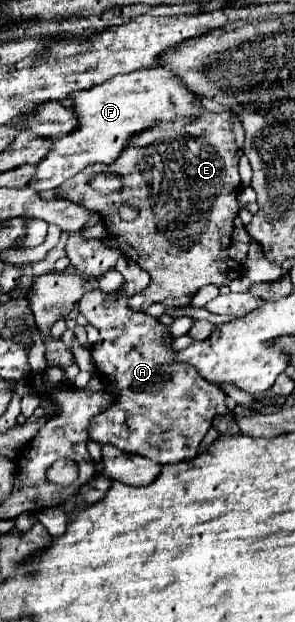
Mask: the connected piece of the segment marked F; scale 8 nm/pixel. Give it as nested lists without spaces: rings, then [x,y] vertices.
[[[143,68],[129,74],[119,74],[99,86],[75,92],[71,94],[71,106],[67,110],[75,114],[79,126],[69,134],[47,138],[51,142],[49,154],[37,164],[37,172],[27,186],[37,192],[59,188],[87,164],[111,164],[133,134],[151,128],[159,120],[175,120],[179,116],[195,118],[199,108],[201,106],[195,104],[195,94],[183,88],[183,84],[163,68]]]

